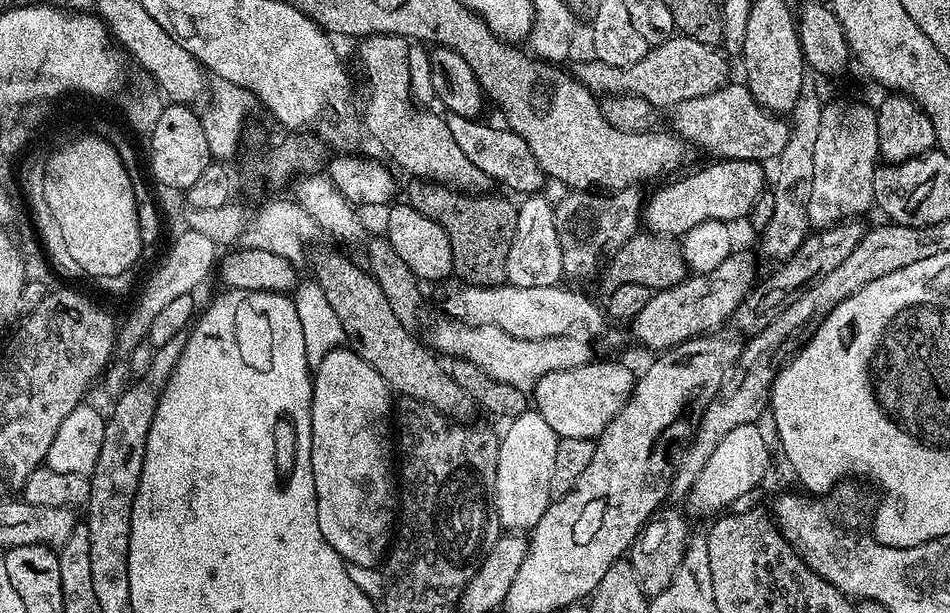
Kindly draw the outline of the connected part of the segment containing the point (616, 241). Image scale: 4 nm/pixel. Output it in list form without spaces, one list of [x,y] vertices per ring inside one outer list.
[[[636,186],[621,188],[611,194],[600,190],[572,190],[567,193],[569,196],[555,201],[554,230],[558,230],[558,246],[562,246],[562,270],[569,281],[584,280],[595,272],[597,275],[609,249],[625,244],[631,236],[637,235],[642,224],[640,190]]]

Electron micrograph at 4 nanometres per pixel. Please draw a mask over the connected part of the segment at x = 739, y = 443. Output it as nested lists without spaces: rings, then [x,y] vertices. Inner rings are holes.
[[[756,424],[738,426],[738,430],[730,430],[730,434],[723,436],[718,446],[714,446],[714,454],[710,454],[710,460],[702,466],[686,496],[694,511],[719,513],[748,490],[764,484],[764,475],[768,472],[768,444],[758,429]]]

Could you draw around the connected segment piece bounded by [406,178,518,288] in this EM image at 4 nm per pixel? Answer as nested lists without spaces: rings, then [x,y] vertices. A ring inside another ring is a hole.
[[[409,179],[407,204],[418,214],[438,222],[450,238],[454,250],[453,273],[461,276],[465,285],[474,288],[499,288],[508,279],[506,258],[510,258],[510,242],[518,226],[517,205],[497,194],[469,194],[457,192],[435,180]]]

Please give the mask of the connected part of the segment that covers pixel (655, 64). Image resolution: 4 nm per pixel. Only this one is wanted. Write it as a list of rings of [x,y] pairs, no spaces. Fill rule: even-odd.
[[[673,34],[666,42],[651,45],[647,54],[638,62],[634,62],[634,66],[611,68],[606,62],[587,58],[588,60],[577,66],[574,76],[597,97],[603,98],[609,94],[637,96],[657,110],[671,110],[677,104],[690,98],[702,98],[702,94],[710,94],[729,83],[728,64],[723,60],[725,57],[716,51],[711,44]]]

